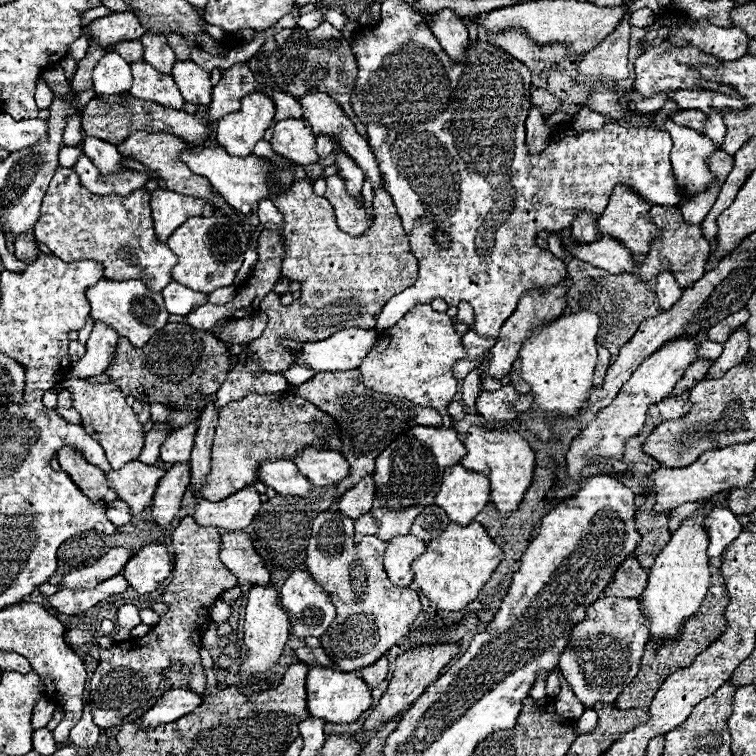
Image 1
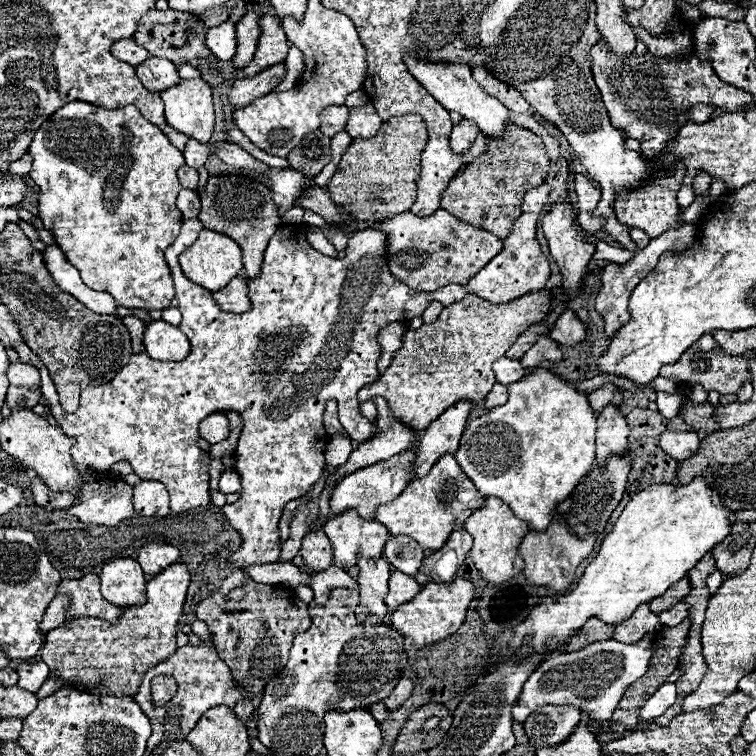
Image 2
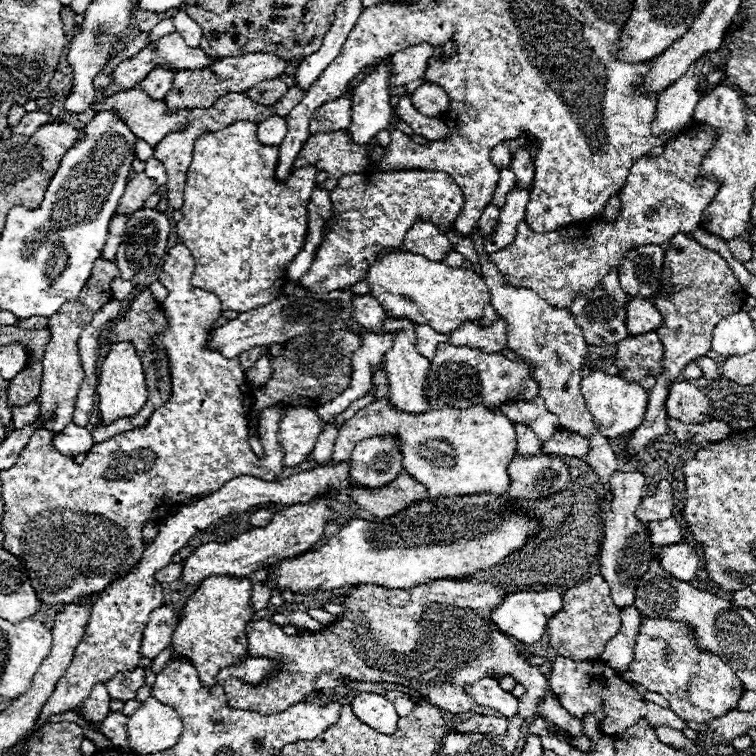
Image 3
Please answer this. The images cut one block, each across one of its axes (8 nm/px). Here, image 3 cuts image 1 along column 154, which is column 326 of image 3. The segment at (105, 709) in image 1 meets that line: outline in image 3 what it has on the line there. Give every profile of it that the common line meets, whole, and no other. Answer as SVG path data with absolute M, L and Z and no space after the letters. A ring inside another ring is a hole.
M440 578L430 580L428 584L420 584L408 590L400 588L380 588L358 584L344 600L344 612L338 616L336 622L326 626L324 630L306 630L294 636L282 632L278 624L258 620L248 622L246 636L248 636L248 654L250 656L270 656L280 660L282 670L276 672L270 680L262 680L262 684L252 686L240 682L238 678L230 678L224 682L226 702L234 708L254 710L262 714L276 714L286 710L290 704L304 702L312 692L342 692L344 680L350 682L390 682L402 684L416 692L420 692L430 704L450 712L450 714L464 714L476 704L474 698L464 690L482 678L500 680L502 676L512 676L516 684L524 686L524 696L518 700L518 716L532 718L538 716L540 699L548 692L548 678L540 672L538 666L531 666L524 652L520 652L512 640L500 632L490 618L490 612L500 604L504 598L504 590L496 584L474 580L462 582L462 578Z

